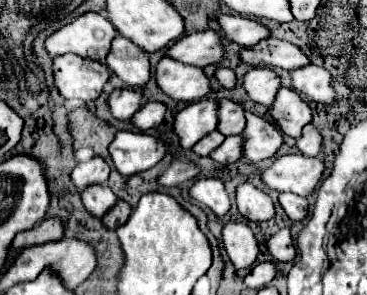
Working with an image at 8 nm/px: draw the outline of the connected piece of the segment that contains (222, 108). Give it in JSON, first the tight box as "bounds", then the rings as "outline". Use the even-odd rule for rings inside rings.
{"bounds":[218,99,246,135],"outline":[[[220,99],[218,119],[218,131],[222,131],[222,135],[240,135],[242,127],[246,127],[244,107],[230,99]]]}

